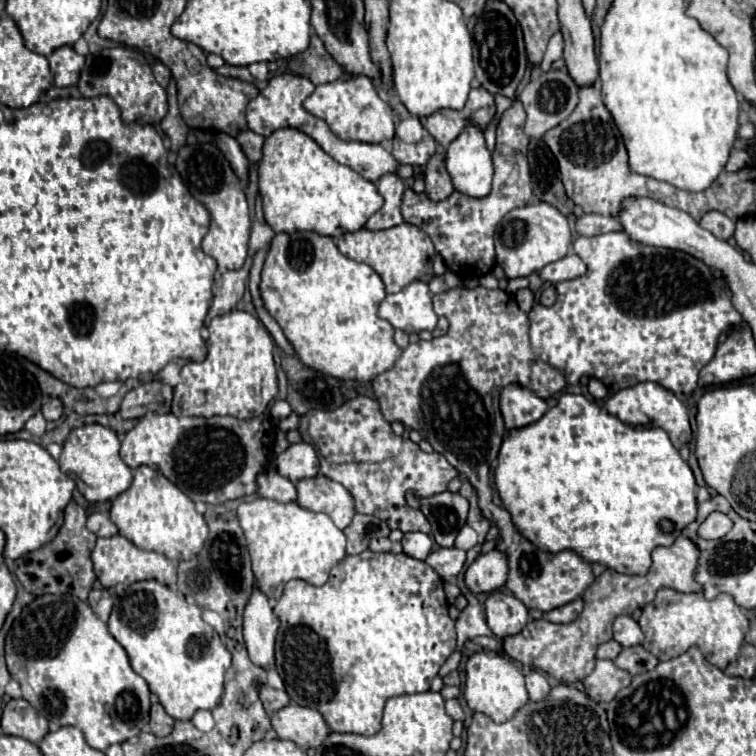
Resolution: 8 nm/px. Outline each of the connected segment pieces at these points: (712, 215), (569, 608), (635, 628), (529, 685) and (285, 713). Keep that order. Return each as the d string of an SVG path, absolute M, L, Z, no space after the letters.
M706 212L700 222L698 222L702 228L710 230L716 238L720 240L728 240L732 234L734 234L734 226L736 222L730 220L728 216L724 216L722 212Z
M576 598L574 602L568 602L560 608L544 612L542 618L548 622L572 622L580 612L582 612L582 598Z
M618 616L614 620L614 640L620 642L624 648L628 648L628 646L642 644L644 634L636 620L632 620L630 616Z
M528 670L526 672L526 690L528 690L528 696L532 702L536 700L544 700L550 692L550 684L546 680L546 676L538 670Z
M288 704L270 716L272 728L280 740L292 740L300 748L318 748L328 736L328 726L320 712L300 704Z

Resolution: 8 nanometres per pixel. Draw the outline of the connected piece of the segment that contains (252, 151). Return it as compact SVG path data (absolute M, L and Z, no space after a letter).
M244 130L236 136L236 140L240 142L244 154L248 156L250 162L258 162L260 156L262 156L262 144L264 144L264 138L252 130Z

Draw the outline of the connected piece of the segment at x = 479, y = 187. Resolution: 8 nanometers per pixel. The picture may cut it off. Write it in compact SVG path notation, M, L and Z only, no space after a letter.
M468 126L448 148L446 170L454 190L470 198L484 198L492 190L492 158L484 144L484 134Z

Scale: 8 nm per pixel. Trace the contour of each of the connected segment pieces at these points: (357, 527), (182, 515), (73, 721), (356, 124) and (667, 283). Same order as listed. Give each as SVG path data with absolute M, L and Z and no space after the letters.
M356 514L352 518L352 522L344 528L348 546L346 552L348 554L360 554L368 548L370 538L382 538L390 534L390 528L378 520L376 516L366 516L366 514Z
M138 466L132 486L112 500L110 520L134 546L164 554L170 560L174 560L174 554L180 554L184 560L196 556L208 538L208 526L204 516L196 512L194 502L176 484L150 466Z
M72 594L36 596L34 602L22 610L6 636L6 666L10 676L20 684L24 700L58 726L80 726L84 738L96 750L106 750L110 744L138 736L148 724L150 690L146 680L132 670L126 650L108 632L106 622L96 618L88 602Z
M344 72L338 80L316 86L314 92L304 100L304 110L324 120L330 130L346 142L380 144L382 140L394 138L392 108L378 96L378 90L372 88L372 80L364 74Z
M608 232L608 234L598 234L598 236L578 236L572 244L572 252L578 254L582 258L582 262L588 266L586 274L580 276L580 278L574 278L574 280L566 280L566 282L560 282L556 284L556 290L558 290L558 298L552 306L542 306L542 304L536 304L532 306L530 310L530 344L532 344L532 352L538 360L542 362L548 362L552 368L560 370L564 376L566 376L566 382L568 384L578 384L578 380L582 376L590 376L590 378L598 378L602 380L606 386L610 384L610 392L618 392L618 390L624 390L624 388L630 388L630 386L636 386L640 382L656 382L668 390L672 390L674 394L690 394L694 388L696 388L696 382L698 382L698 372L706 366L708 360L714 358L716 354L716 346L718 346L718 334L724 332L724 330L732 330L740 324L740 314L736 312L736 308L732 306L732 292L726 284L726 280L720 276L716 278L714 274L712 276L704 276L704 262L686 254L686 252L674 252L674 250L668 250L668 248L654 248L654 246L644 246L640 242L634 242L630 240L624 232Z

